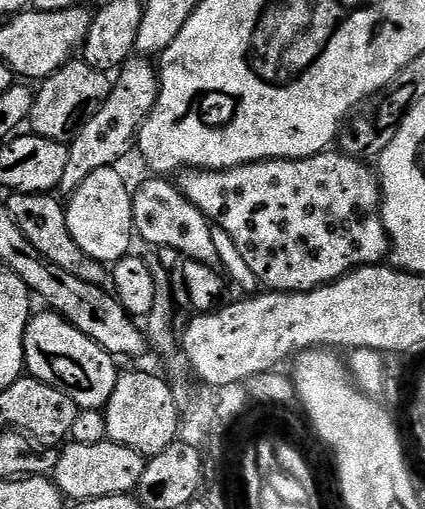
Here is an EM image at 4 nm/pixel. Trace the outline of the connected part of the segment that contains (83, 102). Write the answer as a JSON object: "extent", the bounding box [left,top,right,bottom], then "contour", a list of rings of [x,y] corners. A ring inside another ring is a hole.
{"extent":[27,57,110,144],"contour":[[[77,57],[64,63],[58,71],[40,80],[27,120],[28,130],[56,143],[68,144],[74,135],[81,132],[81,126],[100,109],[103,101],[107,101],[110,86],[110,76],[87,65],[84,59]]]}

